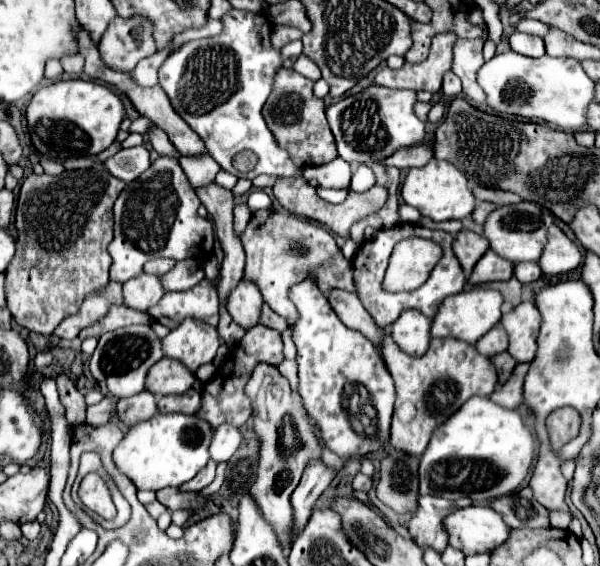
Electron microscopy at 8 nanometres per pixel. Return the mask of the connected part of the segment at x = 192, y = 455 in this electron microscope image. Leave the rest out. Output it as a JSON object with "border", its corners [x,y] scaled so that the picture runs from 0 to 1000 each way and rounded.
{"border":[[[262,730],[258,737],[228,747],[195,786],[188,811],[195,825],[228,857],[228,864],[298,860],[318,850],[348,814],[348,779],[355,754],[328,733]]]}

